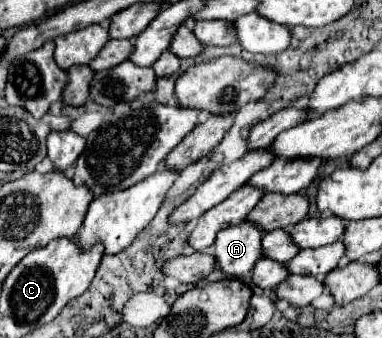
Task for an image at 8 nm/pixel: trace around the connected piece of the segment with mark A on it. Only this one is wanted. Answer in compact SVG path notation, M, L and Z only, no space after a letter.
M250 220L220 230L214 242L218 268L222 268L232 278L248 274L254 268L256 260L262 258L262 236L264 230L260 230Z

